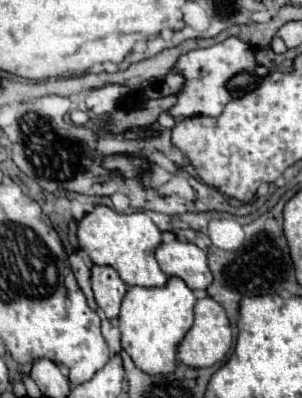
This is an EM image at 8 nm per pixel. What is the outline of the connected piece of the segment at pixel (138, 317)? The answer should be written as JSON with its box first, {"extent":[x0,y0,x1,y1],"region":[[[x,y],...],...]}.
{"extent":[118,278,194,374],"region":[[[168,278],[168,284],[162,288],[134,286],[126,292],[118,318],[122,348],[142,372],[170,374],[176,370],[178,342],[182,342],[186,332],[194,324],[194,304],[194,292],[180,278]]]}

